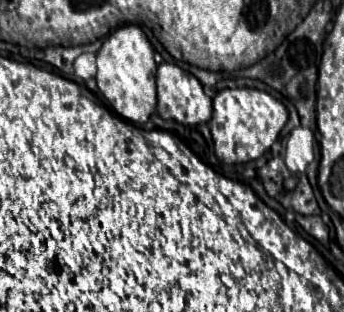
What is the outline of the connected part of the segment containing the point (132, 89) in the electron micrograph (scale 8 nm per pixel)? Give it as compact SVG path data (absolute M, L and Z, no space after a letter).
M134 24L118 28L96 52L96 64L98 90L104 94L114 112L130 122L144 124L156 108L156 62L146 34Z

